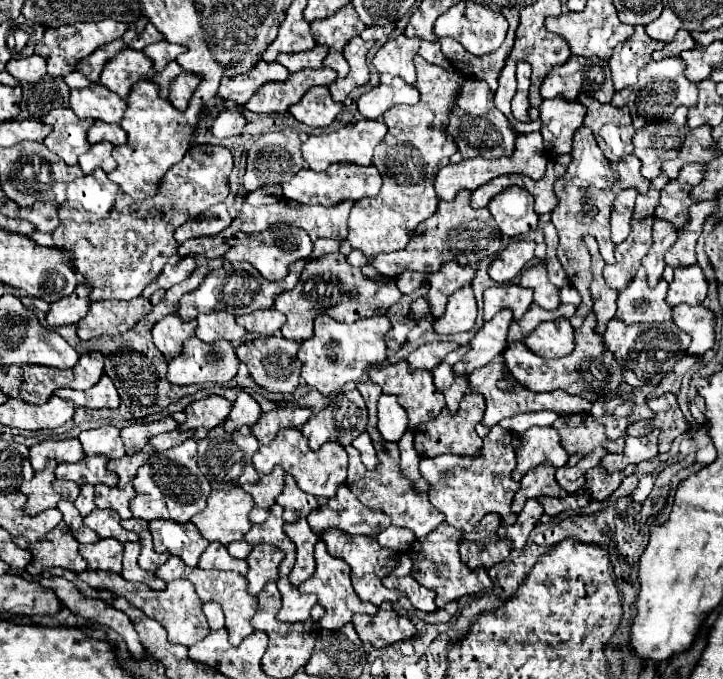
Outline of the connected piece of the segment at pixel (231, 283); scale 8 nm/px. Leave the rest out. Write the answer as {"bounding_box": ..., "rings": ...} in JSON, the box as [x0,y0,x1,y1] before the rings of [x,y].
{"bounding_box":[178,259,306,321],"rings":[[[306,259],[292,263],[292,267],[288,269],[286,279],[276,281],[276,283],[268,283],[250,263],[234,263],[234,265],[224,265],[220,269],[214,269],[206,275],[206,279],[200,283],[198,289],[186,293],[180,299],[180,307],[178,307],[178,315],[184,321],[192,321],[196,319],[200,313],[212,313],[214,309],[222,309],[222,311],[230,311],[232,315],[246,315],[252,313],[256,309],[270,309],[274,305],[274,299],[282,293],[282,291],[290,291],[300,277],[302,267],[306,265]]]}

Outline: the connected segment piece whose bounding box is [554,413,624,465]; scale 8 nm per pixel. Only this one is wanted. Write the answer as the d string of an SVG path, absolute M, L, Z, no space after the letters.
M562 415L556 419L554 427L562 435L562 445L572 457L568 465L572 465L578 457L588 455L594 447L602 445L610 453L624 453L624 437L610 441L604 433L604 427L592 419L592 415Z

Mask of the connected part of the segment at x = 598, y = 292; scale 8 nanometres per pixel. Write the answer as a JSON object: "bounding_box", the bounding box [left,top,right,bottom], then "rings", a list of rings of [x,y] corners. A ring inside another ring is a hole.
{"bounding_box":[586,235,618,335],"rings":[[[592,235],[586,237],[586,245],[590,249],[590,255],[592,255],[592,273],[594,273],[594,281],[592,281],[592,299],[594,299],[594,313],[598,317],[598,327],[596,331],[602,335],[606,331],[606,323],[616,315],[616,297],[618,297],[618,291],[608,287],[604,283],[604,277],[602,277],[602,269],[604,269],[604,259],[598,251],[598,243]]]}

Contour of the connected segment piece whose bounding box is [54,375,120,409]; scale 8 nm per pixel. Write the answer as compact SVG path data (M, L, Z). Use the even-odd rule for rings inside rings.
M102 375L100 381L86 391L58 389L58 391L54 391L54 395L72 401L76 407L88 407L88 409L102 409L102 407L116 409L120 405L118 393L114 391L114 385L108 375Z

